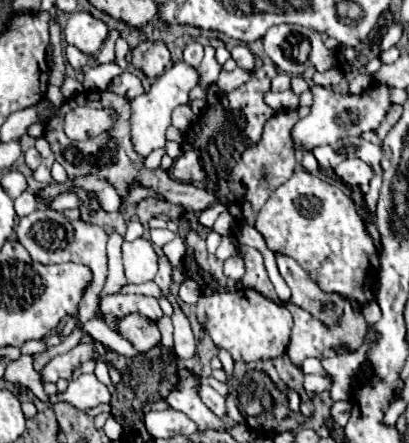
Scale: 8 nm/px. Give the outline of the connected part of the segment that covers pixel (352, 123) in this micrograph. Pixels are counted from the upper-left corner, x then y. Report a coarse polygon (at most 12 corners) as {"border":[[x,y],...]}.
{"border":[[312,87],[312,111],[294,125],[308,151],[376,129],[392,107],[390,87],[360,95]]}

